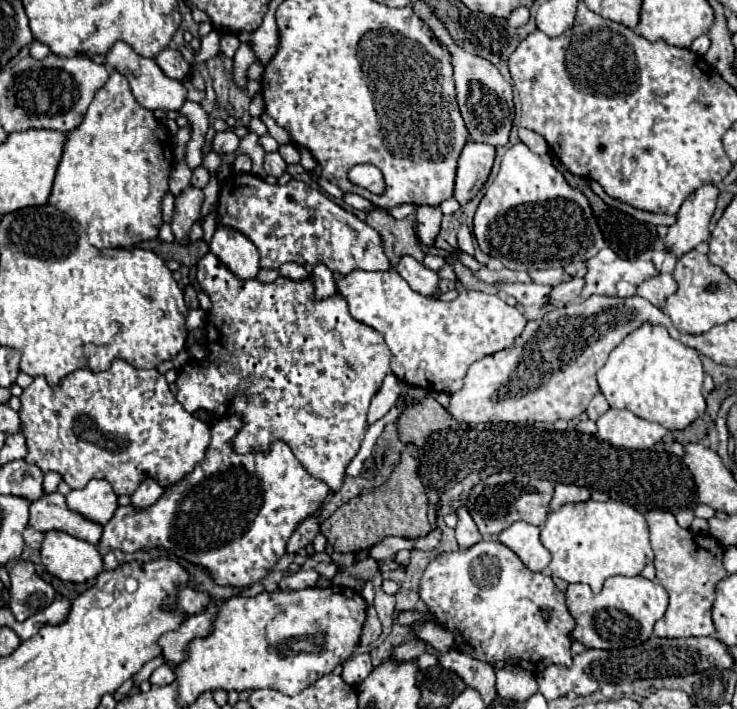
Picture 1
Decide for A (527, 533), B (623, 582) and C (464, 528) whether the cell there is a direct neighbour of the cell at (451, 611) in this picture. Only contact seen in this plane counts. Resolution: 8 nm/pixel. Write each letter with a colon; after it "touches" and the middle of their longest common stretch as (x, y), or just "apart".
A: touches (519, 557)
B: touches (570, 615)
C: touches (472, 544)

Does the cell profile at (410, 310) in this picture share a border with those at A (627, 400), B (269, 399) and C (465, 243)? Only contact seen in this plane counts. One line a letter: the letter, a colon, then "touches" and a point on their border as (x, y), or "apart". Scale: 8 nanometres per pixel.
A: apart
B: touches (370, 327)
C: apart

